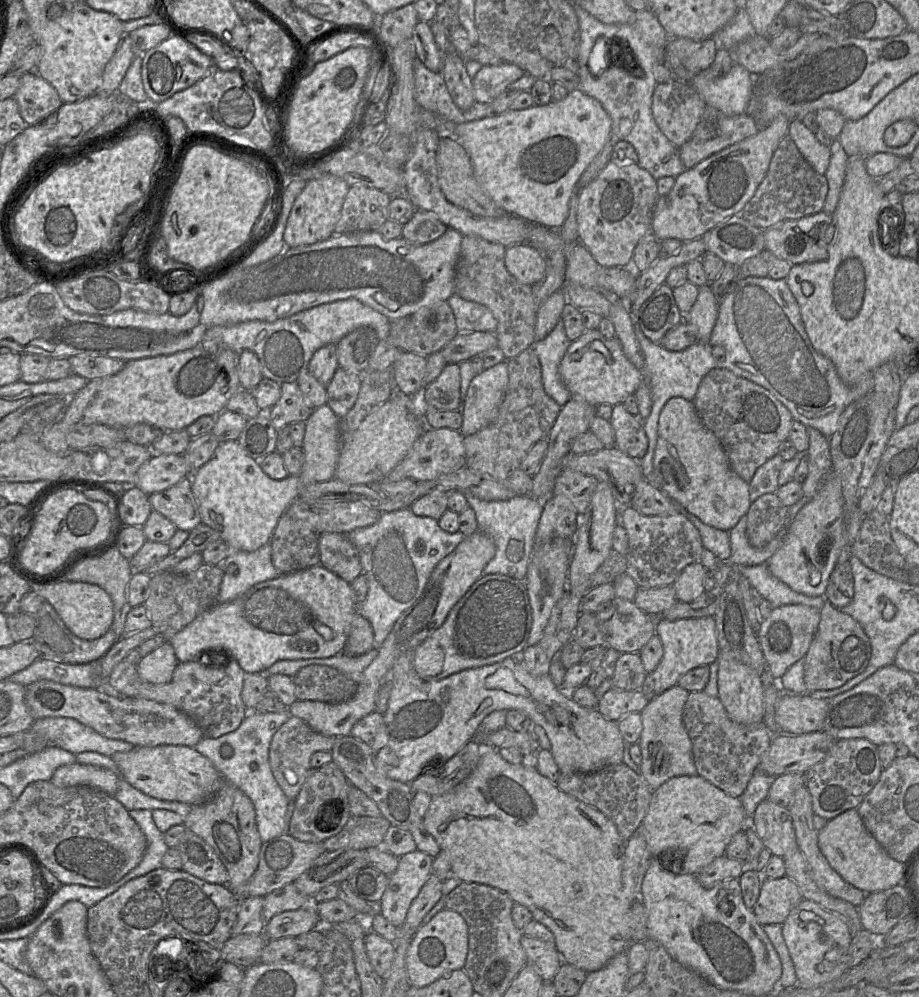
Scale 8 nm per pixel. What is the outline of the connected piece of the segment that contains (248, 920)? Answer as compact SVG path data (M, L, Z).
M249 896L240 900L238 915L231 934L257 934L263 935L265 924L262 920L262 907L264 897Z

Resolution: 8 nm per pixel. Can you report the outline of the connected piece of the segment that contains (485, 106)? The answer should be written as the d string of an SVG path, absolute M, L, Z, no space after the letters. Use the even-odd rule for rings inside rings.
M419 58L413 62L414 99L417 104L454 123L465 123L495 115L490 103L474 102L467 109L458 108L441 73L429 70Z

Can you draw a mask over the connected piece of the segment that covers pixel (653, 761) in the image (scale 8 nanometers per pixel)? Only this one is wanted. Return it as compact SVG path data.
M675 685L650 700L640 713L643 726L638 742L642 754L640 774L652 791L673 777L698 775L692 743L683 723L683 711L688 696L687 690Z

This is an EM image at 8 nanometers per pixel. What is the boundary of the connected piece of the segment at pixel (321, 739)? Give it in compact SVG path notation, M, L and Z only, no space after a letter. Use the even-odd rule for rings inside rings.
M291 715L272 737L269 764L273 776L290 801L295 800L310 771L310 758L317 751L331 751L335 738L311 729L301 718Z

